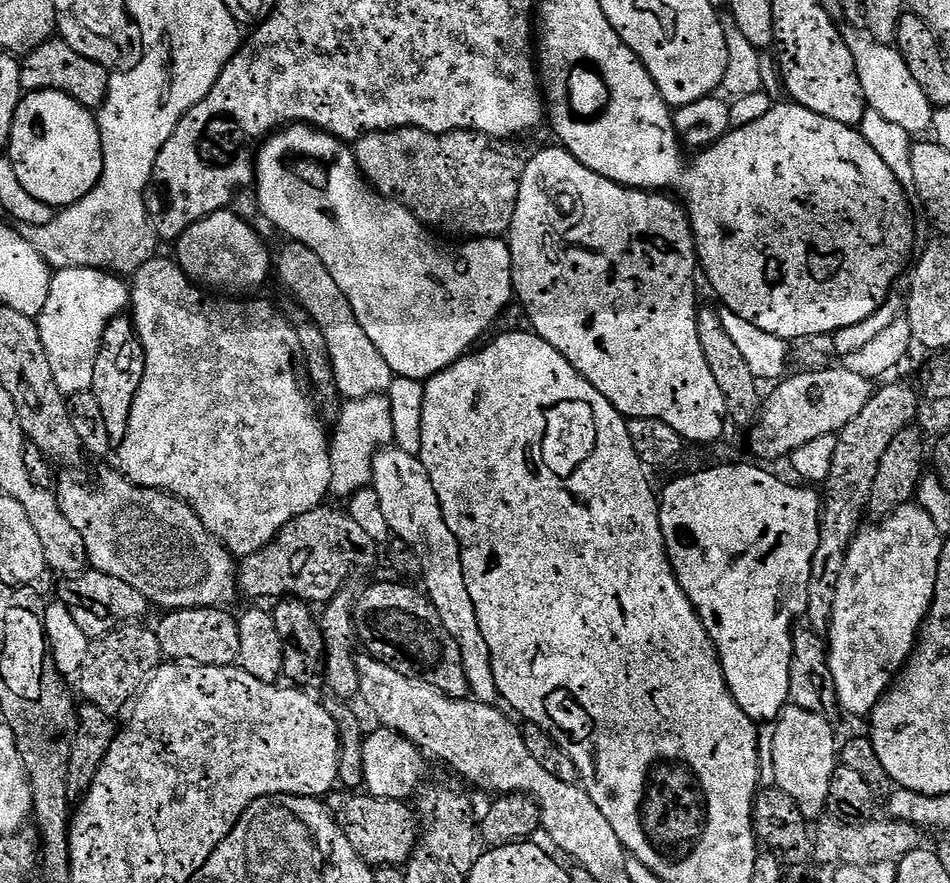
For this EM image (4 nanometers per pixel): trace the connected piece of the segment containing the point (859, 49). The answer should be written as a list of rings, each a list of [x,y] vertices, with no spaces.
[[[851,26],[845,27],[843,34],[850,54],[854,54],[854,66],[858,70],[858,82],[862,82],[865,105],[871,111],[882,114],[886,122],[894,122],[894,126],[902,126],[902,130],[906,130],[909,134],[927,133],[932,127],[934,105],[928,101],[926,94],[922,94],[922,86],[914,82],[914,74],[910,74],[910,66],[906,66],[900,49],[892,44],[879,44],[872,36],[868,36],[865,32],[858,32]]]

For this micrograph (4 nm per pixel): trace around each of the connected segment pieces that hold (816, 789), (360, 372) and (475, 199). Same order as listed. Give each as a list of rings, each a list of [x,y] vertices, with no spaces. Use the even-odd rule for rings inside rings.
[[[789,703],[776,717],[770,743],[774,746],[775,787],[782,789],[798,806],[805,821],[816,822],[825,815],[830,782],[838,767],[838,740],[832,724],[816,710],[802,710]]]
[[[285,243],[280,257],[275,257],[274,272],[280,275],[282,283],[288,287],[288,292],[308,311],[307,319],[318,326],[322,338],[326,342],[326,350],[330,354],[330,362],[336,379],[335,391],[344,395],[345,401],[371,396],[385,395],[392,385],[394,374],[390,366],[386,366],[386,358],[378,354],[378,346],[370,342],[366,330],[358,326],[358,318],[346,302],[346,294],[338,290],[338,282],[334,282],[334,274],[322,266],[322,258],[314,254],[304,244]]]
[[[395,128],[385,132],[371,132],[363,136],[361,140],[355,141],[354,155],[360,175],[376,189],[379,195],[385,196],[387,200],[399,202],[406,210],[410,210],[416,215],[421,224],[429,229],[435,230],[437,233],[449,232],[452,236],[464,236],[460,238],[467,238],[468,240],[490,240],[503,237],[507,233],[508,227],[514,222],[514,210],[518,206],[518,190],[522,182],[525,161],[522,159],[522,156],[520,160],[519,154],[511,148],[512,146],[511,143],[503,140],[494,140],[481,132],[441,132],[437,134],[435,132],[427,132],[421,128]]]

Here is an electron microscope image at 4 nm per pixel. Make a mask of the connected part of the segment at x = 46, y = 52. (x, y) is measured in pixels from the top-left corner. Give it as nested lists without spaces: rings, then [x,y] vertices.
[[[63,38],[47,40],[38,50],[29,52],[20,60],[22,70],[22,86],[29,92],[65,92],[74,98],[83,108],[99,110],[108,97],[110,73],[108,69],[98,66],[98,62],[90,62],[78,50],[69,46]]]

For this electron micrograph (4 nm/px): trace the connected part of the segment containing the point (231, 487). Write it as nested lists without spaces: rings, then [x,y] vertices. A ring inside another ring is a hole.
[[[159,258],[150,259],[134,273],[130,280],[130,319],[135,324],[136,333],[142,342],[142,350],[144,351],[144,377],[142,378],[142,386],[138,386],[138,394],[134,398],[134,406],[130,410],[130,430],[126,434],[126,438],[118,446],[118,452],[120,452],[120,465],[118,465],[118,468],[123,475],[135,482],[139,488],[157,488],[163,492],[171,492],[179,500],[186,501],[196,511],[198,518],[202,518],[202,522],[206,526],[208,533],[223,542],[225,548],[236,558],[243,558],[254,554],[258,550],[262,550],[294,518],[298,518],[310,510],[321,507],[327,501],[324,499],[329,499],[330,478],[332,477],[329,433],[326,431],[326,428],[324,432],[324,424],[320,421],[320,416],[316,413],[316,408],[312,405],[311,398],[304,393],[304,388],[300,385],[300,376],[296,373],[296,364],[292,361],[295,356],[297,359],[298,349],[300,347],[300,343],[296,337],[296,329],[291,323],[288,325],[287,318],[270,301],[252,299],[256,298],[217,298],[215,295],[209,294],[205,289],[193,284],[187,274],[180,269],[175,259],[172,258],[168,258],[168,260],[159,260]]]

